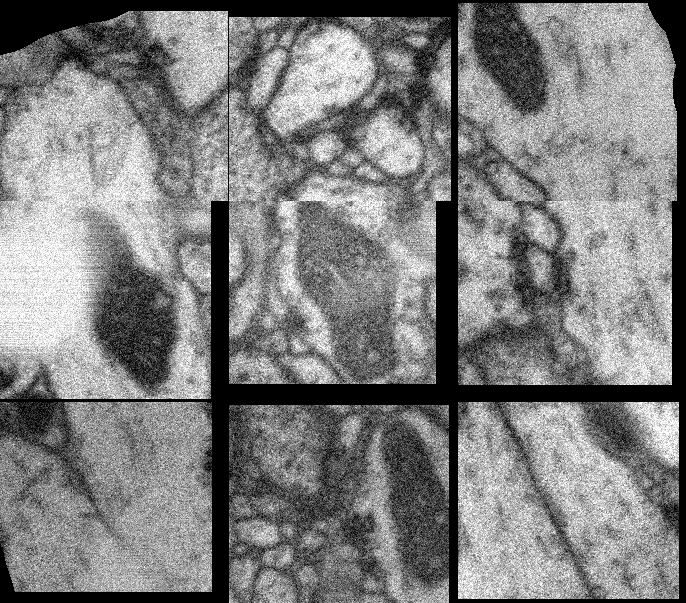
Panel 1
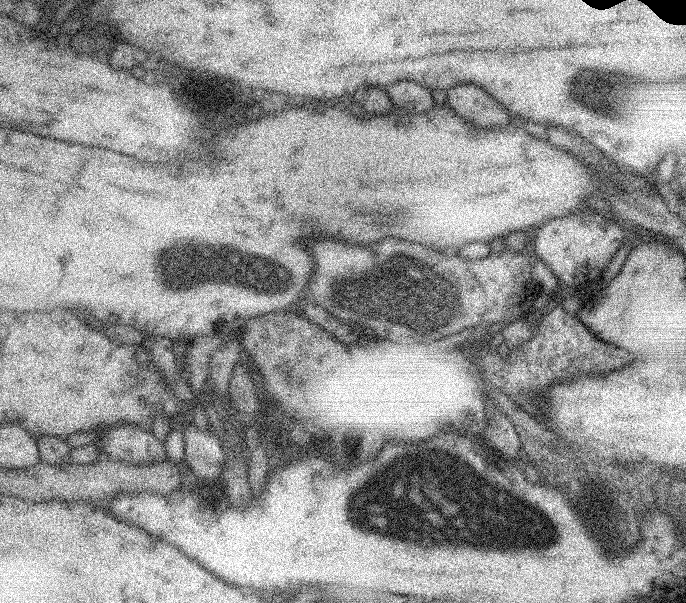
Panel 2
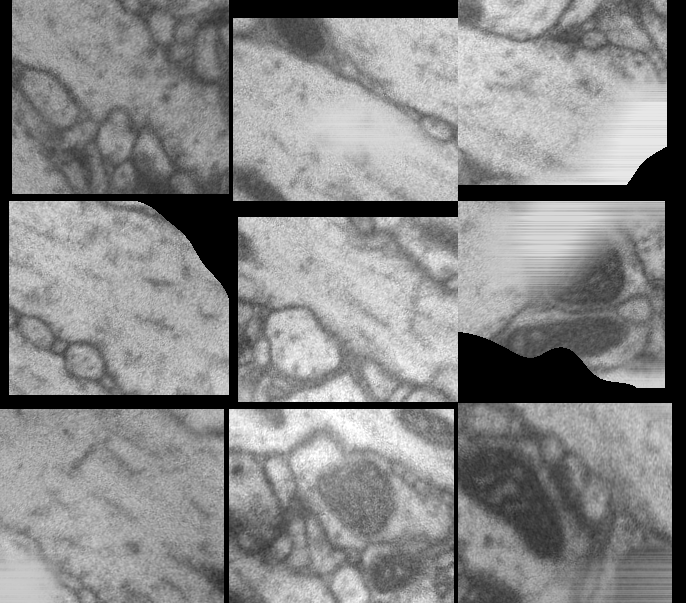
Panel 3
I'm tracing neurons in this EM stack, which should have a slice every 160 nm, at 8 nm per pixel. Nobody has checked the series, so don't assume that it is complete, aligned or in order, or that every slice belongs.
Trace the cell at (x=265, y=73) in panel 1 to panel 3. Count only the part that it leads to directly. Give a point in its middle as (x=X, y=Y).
(x=587, y=2)

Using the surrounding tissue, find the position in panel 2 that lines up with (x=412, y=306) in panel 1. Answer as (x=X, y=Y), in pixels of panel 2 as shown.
(x=367, y=245)

